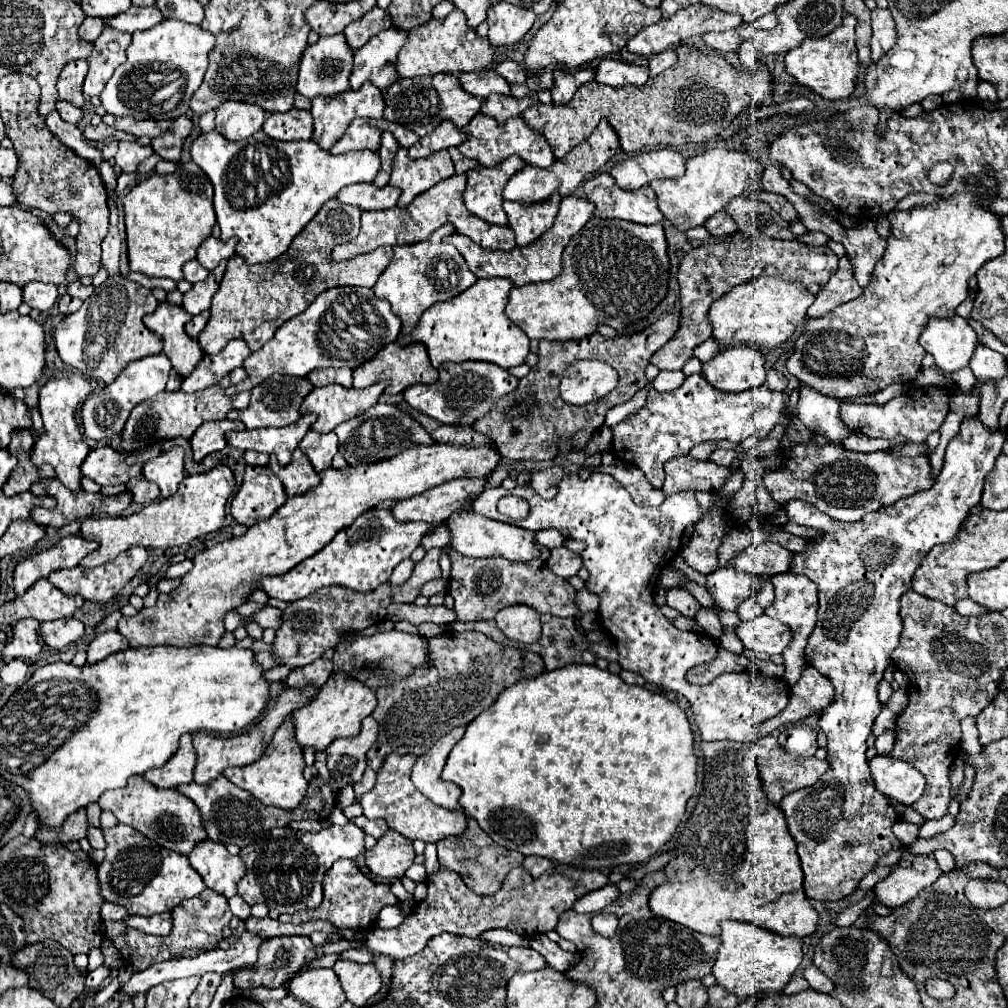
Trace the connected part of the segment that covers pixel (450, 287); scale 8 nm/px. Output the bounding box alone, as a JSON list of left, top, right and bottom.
[373,222,477,334]

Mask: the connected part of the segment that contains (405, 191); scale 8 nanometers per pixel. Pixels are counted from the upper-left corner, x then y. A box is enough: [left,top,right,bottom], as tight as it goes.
[389,148,455,208]

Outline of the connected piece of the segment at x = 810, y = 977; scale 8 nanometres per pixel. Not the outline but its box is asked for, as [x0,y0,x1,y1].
[803,964,833,994]

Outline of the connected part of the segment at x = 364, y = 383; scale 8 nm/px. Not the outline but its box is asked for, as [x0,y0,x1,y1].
[353,342,439,394]

